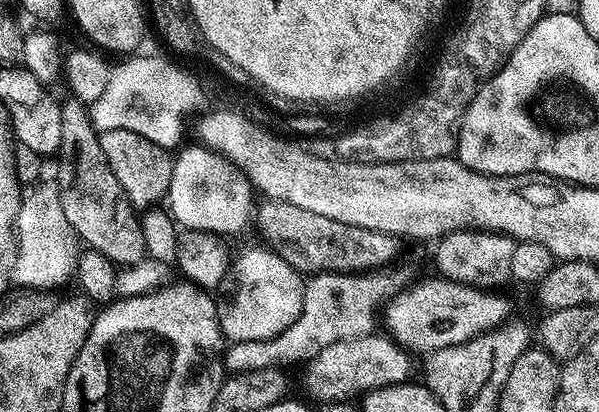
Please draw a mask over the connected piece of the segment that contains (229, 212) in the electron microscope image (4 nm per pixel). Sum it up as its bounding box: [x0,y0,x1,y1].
[167,143,255,235]

